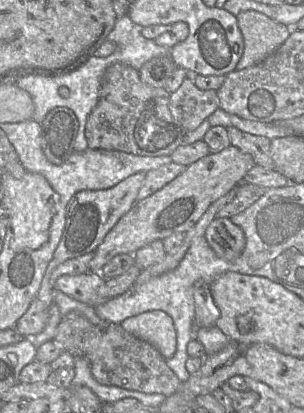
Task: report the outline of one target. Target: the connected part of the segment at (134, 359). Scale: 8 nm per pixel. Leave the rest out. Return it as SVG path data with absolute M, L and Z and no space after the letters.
M70 312L57 326L53 339L63 351L88 361L93 377L102 385L117 386L146 394L159 393L166 397L177 391L180 379L167 366L159 350L149 342L128 333L120 324L98 327L83 314Z

